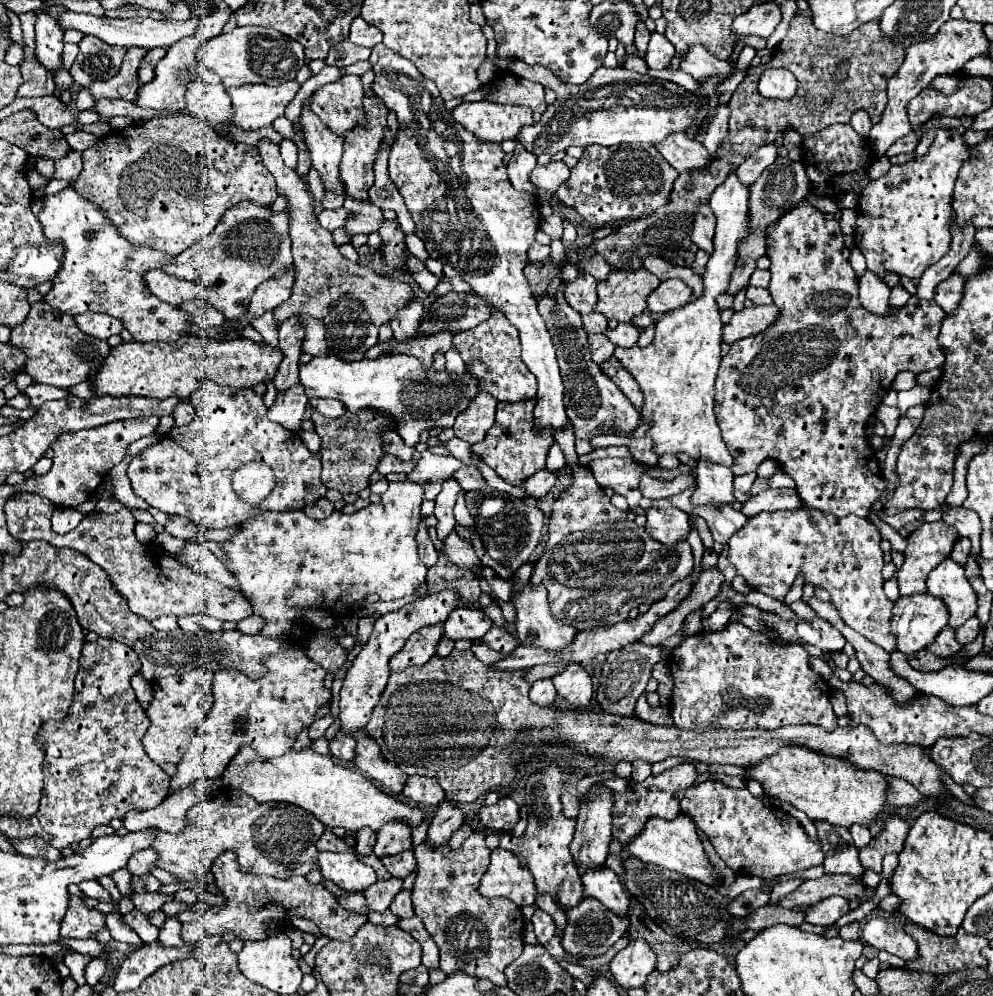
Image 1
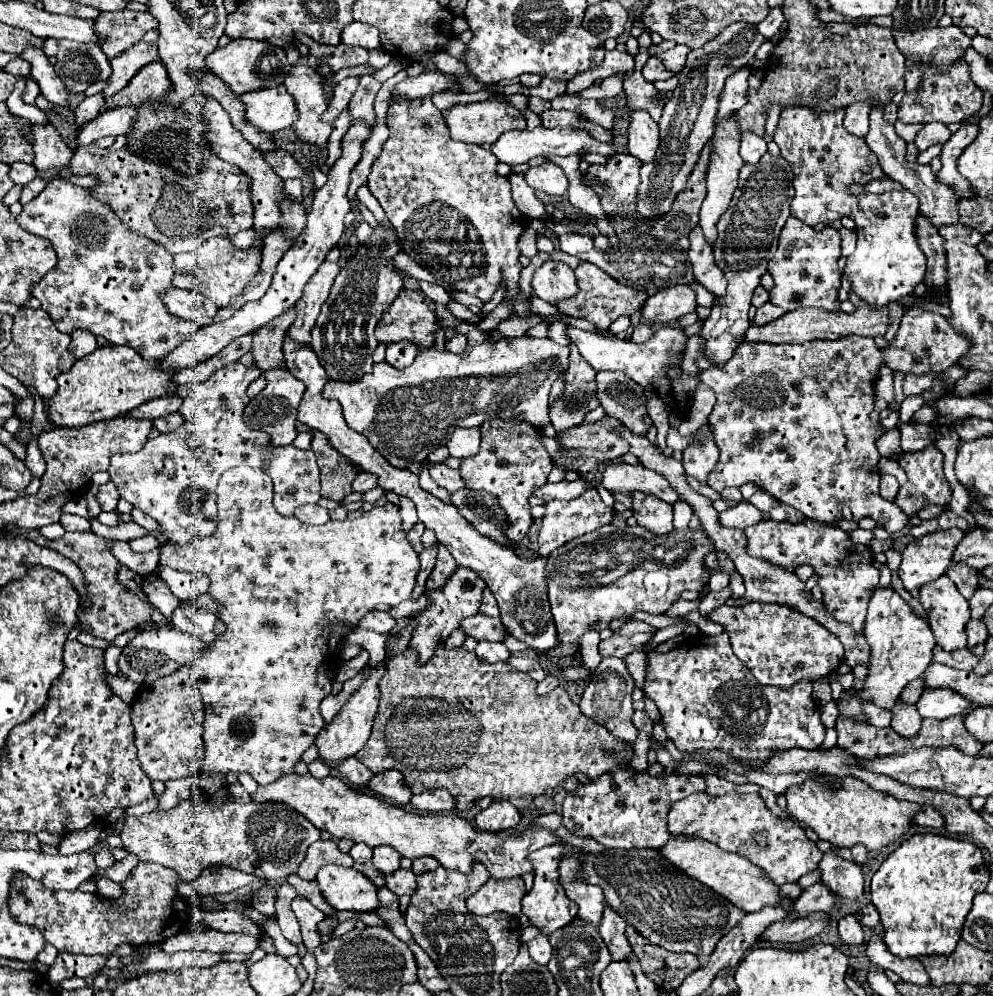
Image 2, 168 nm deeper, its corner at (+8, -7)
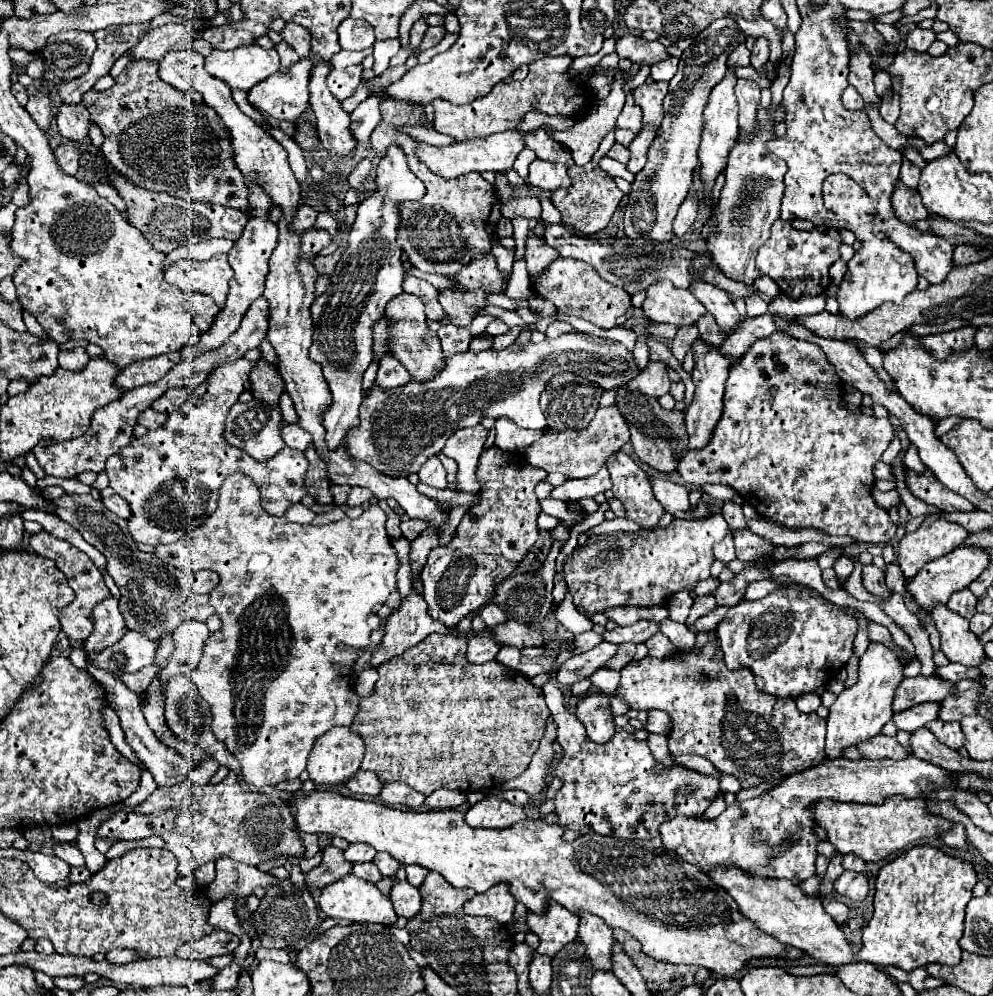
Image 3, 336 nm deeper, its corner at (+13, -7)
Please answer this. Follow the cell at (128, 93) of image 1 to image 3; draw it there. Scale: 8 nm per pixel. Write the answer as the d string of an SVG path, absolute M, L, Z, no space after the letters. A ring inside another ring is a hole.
M183 23L161 25L141 37L141 41L129 51L133 59L151 59L159 61L167 51L189 49L195 39L195 29Z

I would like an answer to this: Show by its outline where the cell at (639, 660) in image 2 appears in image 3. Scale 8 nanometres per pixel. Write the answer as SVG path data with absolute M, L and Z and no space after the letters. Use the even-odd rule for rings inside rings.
M623 643L623 645L619 645L617 655L607 663L607 667L615 669L615 671L621 671L633 659L633 655L635 655L635 645L633 643Z

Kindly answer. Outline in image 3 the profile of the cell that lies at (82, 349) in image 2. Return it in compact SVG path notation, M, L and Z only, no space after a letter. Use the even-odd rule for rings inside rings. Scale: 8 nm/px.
M83 347L71 349L71 351L61 351L59 353L59 367L67 371L81 371L89 363L89 355Z

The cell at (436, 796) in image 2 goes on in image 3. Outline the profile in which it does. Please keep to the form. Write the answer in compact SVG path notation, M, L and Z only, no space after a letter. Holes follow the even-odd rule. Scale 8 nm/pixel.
M439 789L435 793L431 793L425 799L425 805L431 809L457 809L463 801L467 799L467 795L463 791L451 791L451 789Z

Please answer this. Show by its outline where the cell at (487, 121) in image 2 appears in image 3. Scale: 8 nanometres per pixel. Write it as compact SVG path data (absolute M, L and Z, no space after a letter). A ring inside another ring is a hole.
M561 55L561 57L545 57L539 61L529 63L529 75L525 77L525 81L511 81L511 83L497 83L489 95L461 107L453 107L453 103L445 103L443 99L435 99L433 107L435 107L435 121L433 121L433 129L449 135L457 141L463 139L475 139L475 137L487 137L491 133L499 133L499 131L507 131L507 129L517 129L519 121L523 119L523 115L527 111L541 111L547 115L561 115L561 117L569 117L569 119L579 119L585 113L585 105L587 109L593 105L593 97L587 89L587 85L579 85L577 79L569 77L569 67L571 67L573 59L569 55Z

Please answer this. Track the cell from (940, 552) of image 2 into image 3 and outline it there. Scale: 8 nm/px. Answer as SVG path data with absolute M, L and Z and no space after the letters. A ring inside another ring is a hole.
M927 517L917 531L901 537L897 547L897 565L909 581L925 563L947 555L967 537L967 529L959 523L947 521L945 517Z

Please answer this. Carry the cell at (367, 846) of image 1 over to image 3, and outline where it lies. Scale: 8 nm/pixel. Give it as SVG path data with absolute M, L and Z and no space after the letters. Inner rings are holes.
M357 843L357 845L349 845L349 849L345 851L345 859L351 863L365 863L365 861L373 861L375 857L375 849L365 845L365 843Z

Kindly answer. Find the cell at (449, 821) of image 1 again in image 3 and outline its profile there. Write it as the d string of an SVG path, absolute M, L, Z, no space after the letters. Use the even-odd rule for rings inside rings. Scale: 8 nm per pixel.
M405 865L405 871L407 871L407 881L413 885L413 887L421 887L423 879L427 877L427 869L425 867L419 867L419 865Z

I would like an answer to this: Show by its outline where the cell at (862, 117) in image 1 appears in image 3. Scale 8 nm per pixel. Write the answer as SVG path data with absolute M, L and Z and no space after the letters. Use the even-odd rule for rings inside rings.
M849 85L845 91L843 91L843 105L847 109L863 109L865 107L865 101L861 99L861 95L855 91L853 85Z

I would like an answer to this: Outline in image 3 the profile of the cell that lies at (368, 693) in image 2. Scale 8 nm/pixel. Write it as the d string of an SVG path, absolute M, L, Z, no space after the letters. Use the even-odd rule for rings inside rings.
M333 727L317 739L309 755L309 779L321 785L345 785L361 767L365 743L349 727Z

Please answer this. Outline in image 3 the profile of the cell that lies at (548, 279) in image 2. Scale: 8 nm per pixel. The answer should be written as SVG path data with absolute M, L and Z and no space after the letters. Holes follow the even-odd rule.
M529 231L527 233L527 241L525 241L525 253L527 253L527 271L529 273L541 273L551 261L557 259L557 251L553 251L553 247L549 247L541 235L537 235L537 231Z

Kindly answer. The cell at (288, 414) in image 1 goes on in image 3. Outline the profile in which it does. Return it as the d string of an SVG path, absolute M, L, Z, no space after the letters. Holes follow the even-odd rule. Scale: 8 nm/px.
M251 399L249 403L237 403L225 419L225 439L229 445L245 451L247 455L251 455L257 461L271 459L273 455L279 453L279 449L285 447L285 443L281 439L279 419L281 419L281 413L261 401Z

